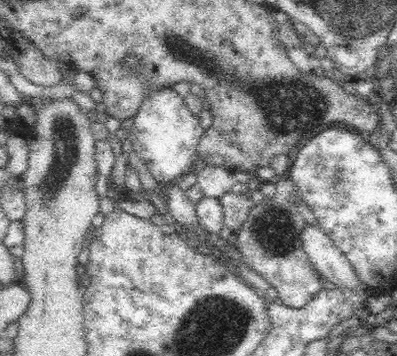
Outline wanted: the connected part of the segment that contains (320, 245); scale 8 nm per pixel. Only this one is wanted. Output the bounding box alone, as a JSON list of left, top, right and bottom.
[301,225,360,288]

